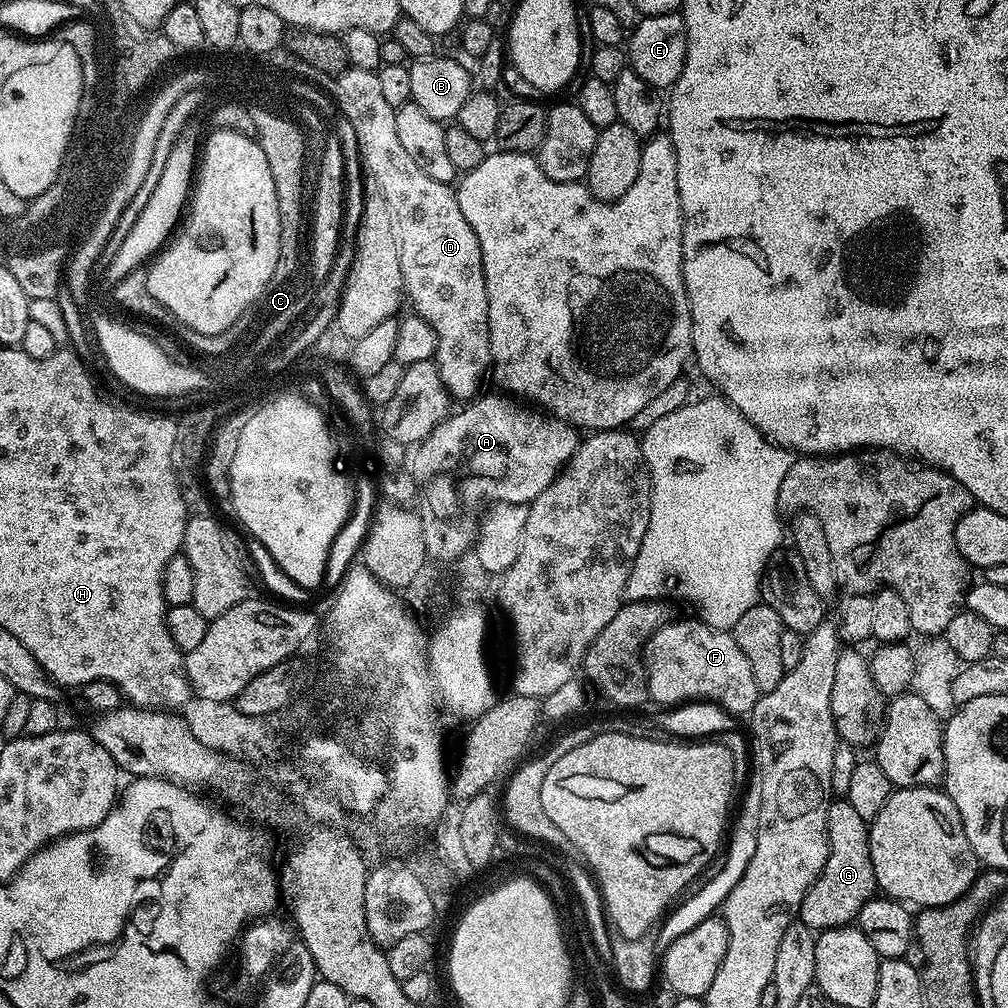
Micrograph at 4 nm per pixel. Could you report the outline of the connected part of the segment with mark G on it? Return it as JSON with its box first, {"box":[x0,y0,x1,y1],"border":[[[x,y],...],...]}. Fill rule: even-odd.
{"box":[820,798,877,932],"border":[[[844,798],[844,808],[840,808],[840,824],[836,824],[836,828],[840,828],[840,840],[828,840],[828,872],[820,871],[824,880],[828,880],[828,912],[820,912],[820,932],[824,931],[824,916],[832,920],[833,928],[853,923],[866,900],[877,891],[873,863],[870,862],[868,822],[859,817],[854,806],[848,808],[848,803]]]}

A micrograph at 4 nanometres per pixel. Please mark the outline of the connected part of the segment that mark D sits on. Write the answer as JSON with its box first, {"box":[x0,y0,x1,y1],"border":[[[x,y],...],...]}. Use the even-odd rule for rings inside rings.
{"box":[334,66,492,402],"border":[[[349,66],[335,77],[334,83],[335,105],[353,126],[363,167],[378,186],[378,190],[382,190],[386,206],[390,206],[390,214],[394,214],[404,290],[410,304],[412,300],[416,307],[413,308],[415,315],[421,316],[436,331],[439,346],[434,359],[436,367],[440,369],[440,377],[453,397],[458,396],[464,400],[462,402],[471,401],[481,391],[480,383],[483,382],[484,375],[489,375],[492,363],[488,341],[486,278],[482,270],[482,250],[478,246],[478,238],[474,230],[470,230],[470,222],[466,222],[458,206],[453,185],[434,182],[434,178],[430,178],[430,174],[426,174],[426,170],[422,170],[422,166],[418,166],[418,162],[414,162],[414,158],[406,154],[402,141],[398,138],[398,126],[394,123],[396,109],[390,106],[390,102],[386,102],[376,73]]]}

